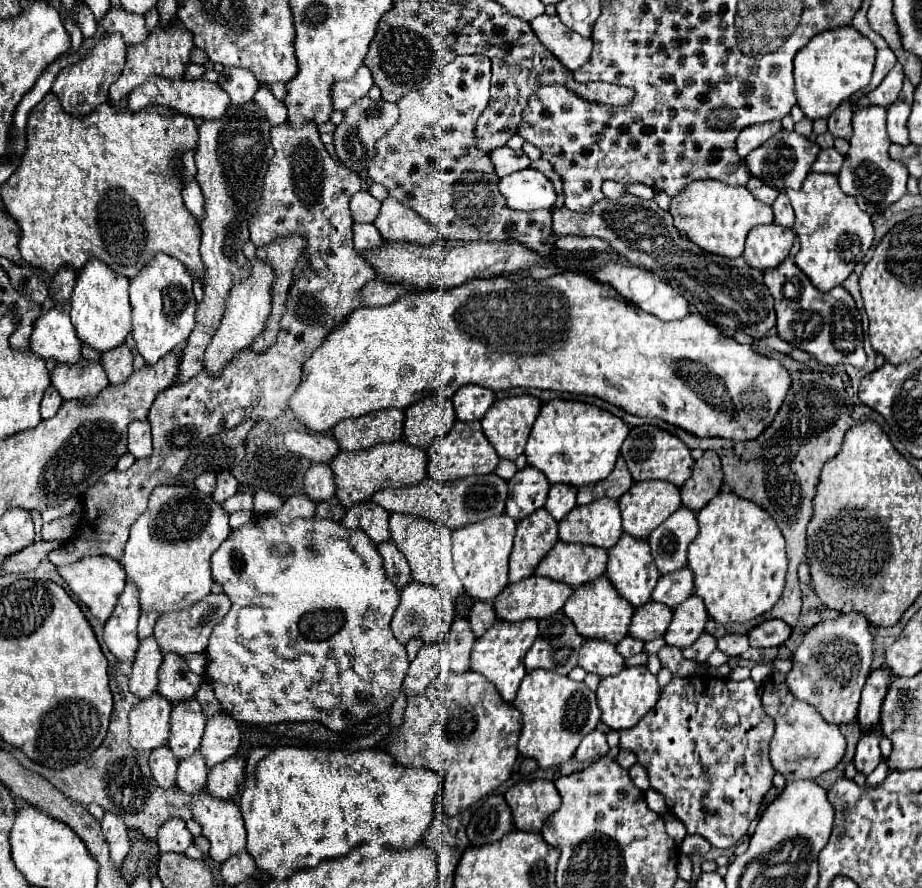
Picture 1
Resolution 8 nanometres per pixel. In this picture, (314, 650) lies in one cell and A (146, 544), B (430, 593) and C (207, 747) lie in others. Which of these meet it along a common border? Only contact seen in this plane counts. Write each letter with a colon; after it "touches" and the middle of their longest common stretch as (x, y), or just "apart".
A: touches (213, 553)
B: touches (391, 620)
C: touches (229, 715)

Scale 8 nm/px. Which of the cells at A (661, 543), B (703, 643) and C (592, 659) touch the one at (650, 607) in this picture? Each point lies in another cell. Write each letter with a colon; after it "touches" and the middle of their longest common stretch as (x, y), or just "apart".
A: apart
B: apart
C: apart

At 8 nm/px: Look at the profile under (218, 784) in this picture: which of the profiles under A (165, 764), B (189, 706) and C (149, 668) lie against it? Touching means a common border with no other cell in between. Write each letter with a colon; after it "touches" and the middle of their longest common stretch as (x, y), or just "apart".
A: apart
B: apart
C: apart

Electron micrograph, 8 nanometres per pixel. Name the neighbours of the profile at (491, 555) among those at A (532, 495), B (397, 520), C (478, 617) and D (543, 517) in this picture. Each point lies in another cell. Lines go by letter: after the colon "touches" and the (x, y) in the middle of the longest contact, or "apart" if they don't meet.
A: touches (510, 517)
B: touches (452, 557)
C: touches (483, 601)
D: touches (510, 552)

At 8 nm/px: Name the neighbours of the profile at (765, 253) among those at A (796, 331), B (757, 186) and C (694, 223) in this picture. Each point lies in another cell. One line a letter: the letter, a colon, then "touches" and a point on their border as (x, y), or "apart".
A: touches (776, 267)
B: apart
C: touches (749, 232)

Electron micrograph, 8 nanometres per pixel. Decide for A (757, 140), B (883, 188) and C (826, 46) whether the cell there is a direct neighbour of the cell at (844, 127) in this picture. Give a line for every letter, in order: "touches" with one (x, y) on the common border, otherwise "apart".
A: apart
B: touches (851, 125)
C: touches (837, 107)

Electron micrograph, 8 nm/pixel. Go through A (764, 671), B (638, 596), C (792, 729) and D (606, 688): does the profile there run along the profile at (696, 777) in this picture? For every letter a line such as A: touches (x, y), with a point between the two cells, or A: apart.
A: touches (754, 682)
B: apart
C: touches (770, 716)
D: touches (645, 714)

